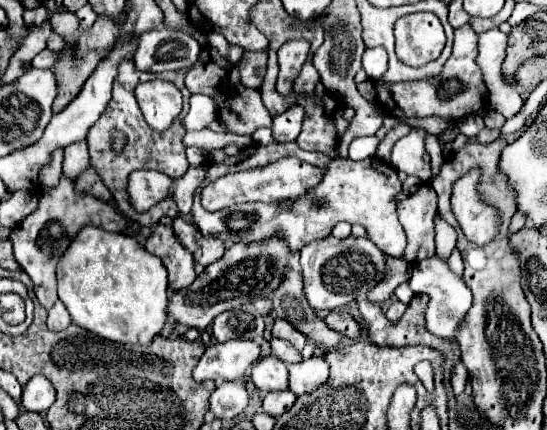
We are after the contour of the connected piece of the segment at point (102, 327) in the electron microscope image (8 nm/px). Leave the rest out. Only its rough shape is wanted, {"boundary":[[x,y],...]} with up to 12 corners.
{"boundary":[[83,226],[57,264],[73,322],[119,344],[165,326],[167,270]]}

